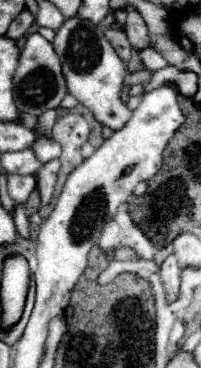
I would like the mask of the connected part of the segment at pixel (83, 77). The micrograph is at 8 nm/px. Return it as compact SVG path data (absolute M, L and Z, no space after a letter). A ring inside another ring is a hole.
M75 16L65 20L63 26L57 30L53 48L61 58L69 94L73 94L81 104L85 104L103 126L119 130L131 118L131 112L119 98L127 70L103 32L105 32L103 26L95 26L93 22Z

